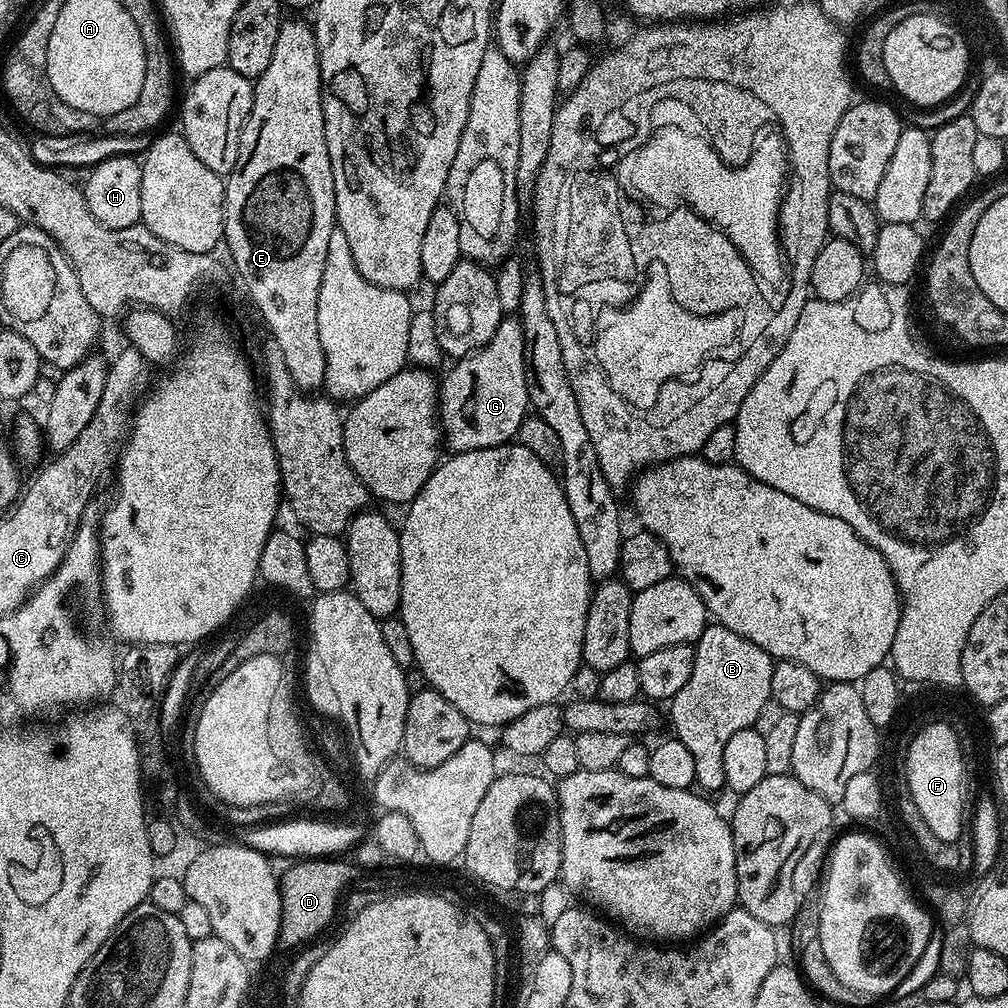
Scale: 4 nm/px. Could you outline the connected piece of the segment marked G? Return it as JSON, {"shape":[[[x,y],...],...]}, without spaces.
{"shape":[[[505,315],[498,330],[494,330],[494,338],[490,338],[486,346],[474,350],[468,356],[459,357],[453,364],[456,365],[445,374],[444,380],[442,376],[438,384],[438,415],[443,443],[447,447],[449,444],[453,453],[486,450],[509,443],[522,426],[524,417],[530,412],[524,361],[524,335],[519,315]]]}

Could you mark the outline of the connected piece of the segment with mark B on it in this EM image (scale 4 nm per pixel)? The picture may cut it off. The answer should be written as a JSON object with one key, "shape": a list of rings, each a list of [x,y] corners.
{"shape":[[[715,622],[702,630],[694,647],[694,671],[686,686],[682,686],[670,702],[672,728],[676,731],[673,732],[675,739],[680,740],[694,758],[696,784],[705,793],[713,794],[724,788],[722,750],[726,750],[726,742],[730,742],[738,730],[753,727],[764,707],[769,707],[774,657],[762,650],[762,646],[754,646],[754,642],[742,638],[742,634],[734,634],[734,630]]]}

